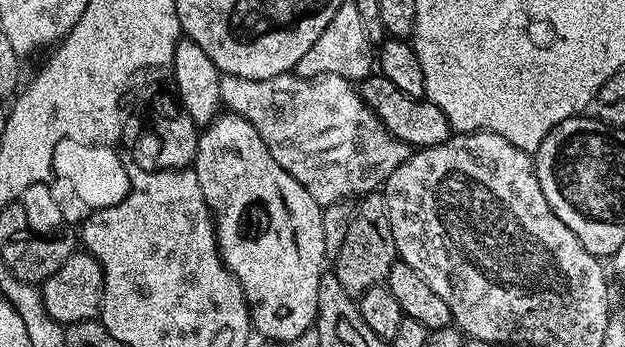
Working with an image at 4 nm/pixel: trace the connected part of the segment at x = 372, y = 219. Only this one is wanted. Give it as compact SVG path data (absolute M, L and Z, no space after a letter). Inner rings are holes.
M370 193L360 196L355 207L351 225L347 225L343 249L339 249L335 257L335 274L339 277L339 285L343 285L349 295L360 297L367 289L384 284L391 265L398 262L399 256L395 237L391 233L391 221L387 217L384 194Z

